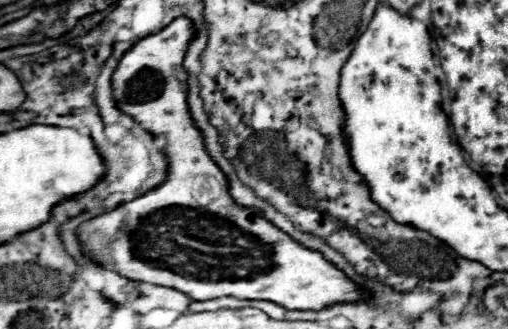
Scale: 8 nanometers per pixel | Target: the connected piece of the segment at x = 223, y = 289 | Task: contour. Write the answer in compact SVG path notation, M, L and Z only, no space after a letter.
M179 16L157 34L145 36L127 52L115 74L113 74L113 96L117 106L131 114L143 128L153 134L165 134L167 146L165 156L169 162L169 174L165 184L135 198L133 202L121 204L113 212L101 214L79 228L81 246L93 262L103 268L115 270L125 278L169 286L185 292L193 300L213 300L219 296L235 296L239 300L269 300L289 310L323 310L327 306L345 302L369 302L373 292L361 288L343 270L335 268L321 252L303 248L297 240L291 240L287 232L275 228L259 208L243 208L231 200L225 172L209 156L203 134L195 126L187 106L187 80L189 74L183 68L185 52L191 40L197 36L191 18Z

